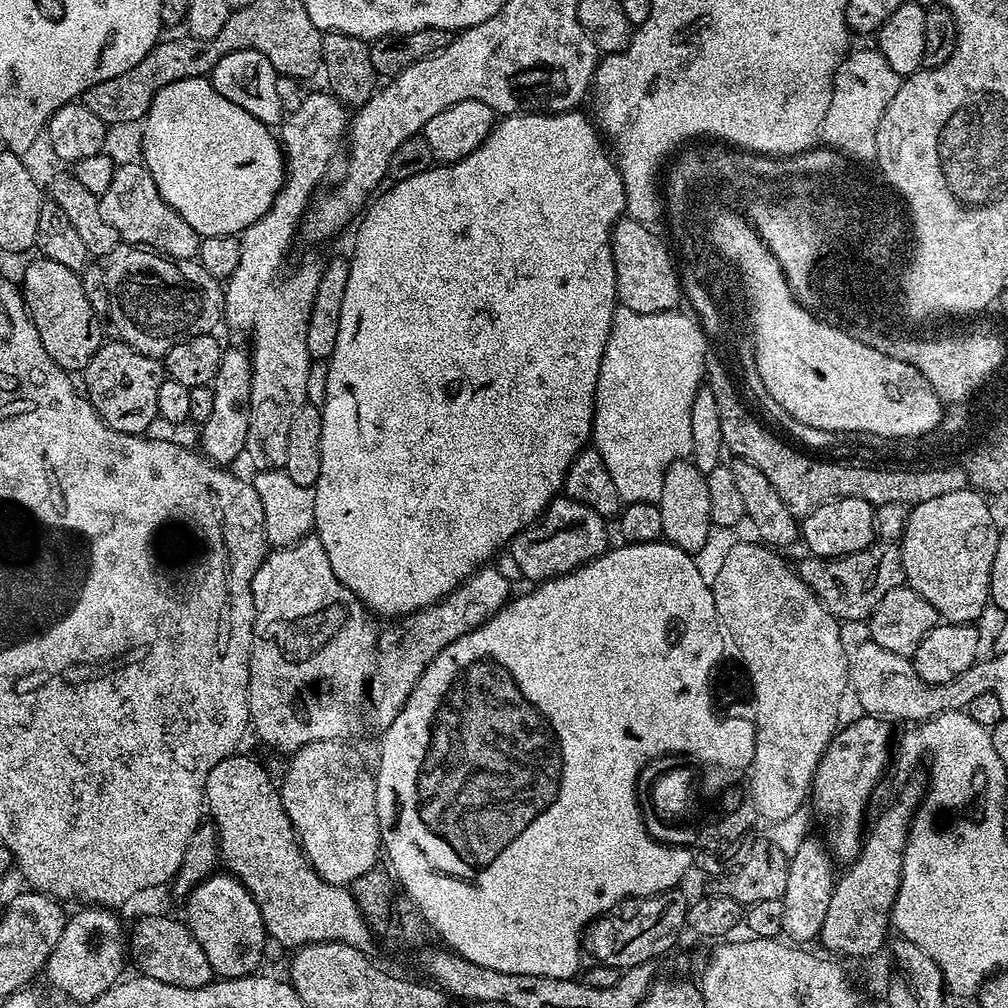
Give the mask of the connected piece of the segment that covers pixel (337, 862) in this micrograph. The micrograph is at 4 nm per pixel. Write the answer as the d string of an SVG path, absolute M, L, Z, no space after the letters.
M319 740L302 745L291 753L284 781L279 781L280 797L286 814L296 832L300 848L308 863L320 877L331 884L352 885L358 877L377 867L376 855L381 855L380 827L376 813L376 778L371 767L364 765L360 752L347 740Z

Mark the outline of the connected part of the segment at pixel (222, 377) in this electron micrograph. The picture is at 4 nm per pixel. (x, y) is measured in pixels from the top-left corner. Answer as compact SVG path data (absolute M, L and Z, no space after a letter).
M247 347L224 348L218 374L211 382L214 394L214 414L199 429L198 444L203 455L216 466L228 466L231 460L242 456L246 446L246 430L250 430L250 386L252 385L252 358Z

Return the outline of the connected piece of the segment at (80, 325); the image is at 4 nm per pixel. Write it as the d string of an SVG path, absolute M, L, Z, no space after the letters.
M35 259L24 268L24 307L38 330L38 338L42 338L42 346L46 346L46 354L50 354L52 361L65 372L79 373L101 346L101 317L86 298L79 272L62 266L62 262Z

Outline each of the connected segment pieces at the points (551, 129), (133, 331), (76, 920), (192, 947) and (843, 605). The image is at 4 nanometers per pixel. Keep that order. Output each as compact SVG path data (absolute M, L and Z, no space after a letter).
M580 110L571 112L531 111L505 115L493 127L492 133L466 158L427 168L422 174L414 174L414 178L395 181L388 186L392 188L385 187L367 205L366 211L359 217L360 229L356 232L356 245L353 246L352 256L350 255L348 260L346 294L342 298L342 318L338 318L338 342L334 342L332 355L326 361L328 365L326 398L320 408L322 414L322 470L318 470L318 482L314 489L316 493L314 532L319 536L322 546L326 550L326 558L330 562L338 582L345 584L363 602L364 607L377 617L403 618L412 612L419 612L421 608L437 604L444 596L450 595L476 569L485 567L511 541L512 537L517 536L527 524L534 523L541 512L561 495L564 479L568 473L568 467L572 464L572 459L584 451L586 445L591 441L592 415L596 409L598 370L602 366L602 354L606 350L606 342L612 329L612 315L616 313L618 307L616 271L612 258L612 228L616 225L616 221L625 215L628 202L620 171L617 170L613 157L606 151L605 141L598 131L597 125L589 117L588 120L580 113Z
M122 242L106 257L102 267L106 274L107 319L112 319L112 324L116 327L115 335L134 350L147 356L163 358L178 342L217 331L216 323L221 323L224 315L224 288L221 281L210 278L210 274L202 270L199 262L177 262L143 246Z
M84 906L81 912L76 912L67 917L62 930L62 938L58 942L58 946L54 946L54 950L50 954L50 958L46 962L43 975L48 976L48 980L61 992L64 996L69 996L72 1000L84 1006L91 1005L92 1001L97 1000L107 988L112 987L121 979L120 971L124 968L124 952L126 956L126 928L120 925L120 920L115 915L113 909L103 906Z
M144 916L136 924L136 929L130 932L130 952L136 955L136 964L141 973L158 982L166 982L170 986L186 986L187 988L201 988L211 984L214 973L210 966L210 958L206 958L206 950L198 946L198 938L189 930L183 919L175 920L172 916Z
M891 540L873 542L867 548L845 556L825 558L808 554L805 557L800 568L798 564L800 580L820 599L824 609L840 622L867 621L878 602L882 602L882 597L905 583L900 545Z

